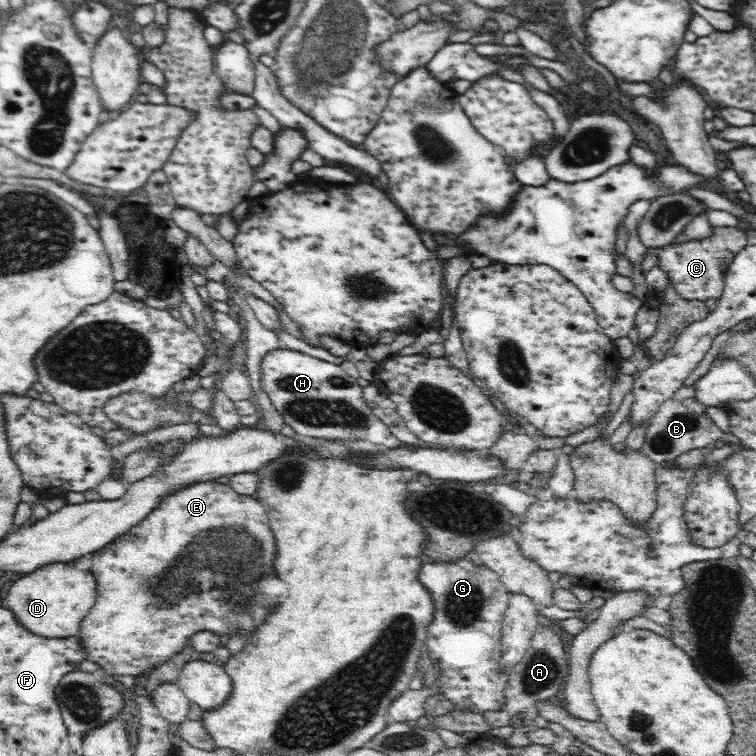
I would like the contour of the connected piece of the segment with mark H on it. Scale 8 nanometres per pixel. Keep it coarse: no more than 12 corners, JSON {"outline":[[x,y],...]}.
{"outline":[[284,348],[259,366],[306,439],[404,445],[342,365]]}

